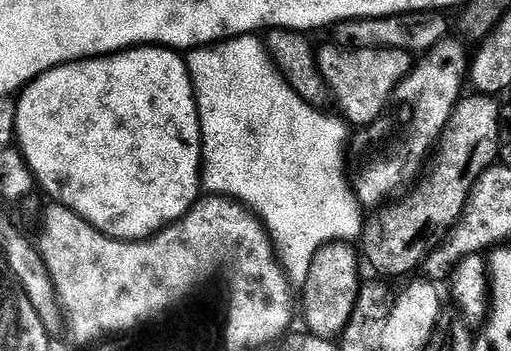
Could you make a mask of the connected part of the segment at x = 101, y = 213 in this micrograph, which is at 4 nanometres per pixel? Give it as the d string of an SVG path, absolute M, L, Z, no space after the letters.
M145 45L101 57L89 57L82 61L68 61L58 65L56 69L42 73L17 97L17 145L29 167L35 172L38 188L44 189L52 197L52 202L64 205L79 217L84 217L93 228L122 241L141 241L155 236L160 229L166 229L168 225L180 221L201 197L203 128L199 122L199 104L195 101L195 84L191 81L191 72L187 69L184 54L174 53L175 51L171 47Z

